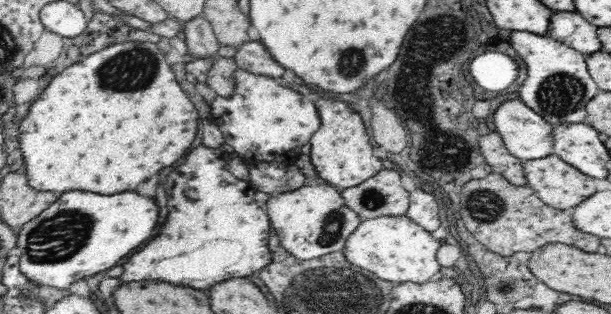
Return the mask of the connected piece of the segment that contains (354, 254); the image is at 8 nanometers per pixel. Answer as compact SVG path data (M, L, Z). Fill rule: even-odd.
M406 215L399 218L381 216L360 222L360 226L347 238L342 254L352 265L397 286L405 282L425 284L438 277L441 266L437 262L436 253L439 248L439 242L432 234Z

